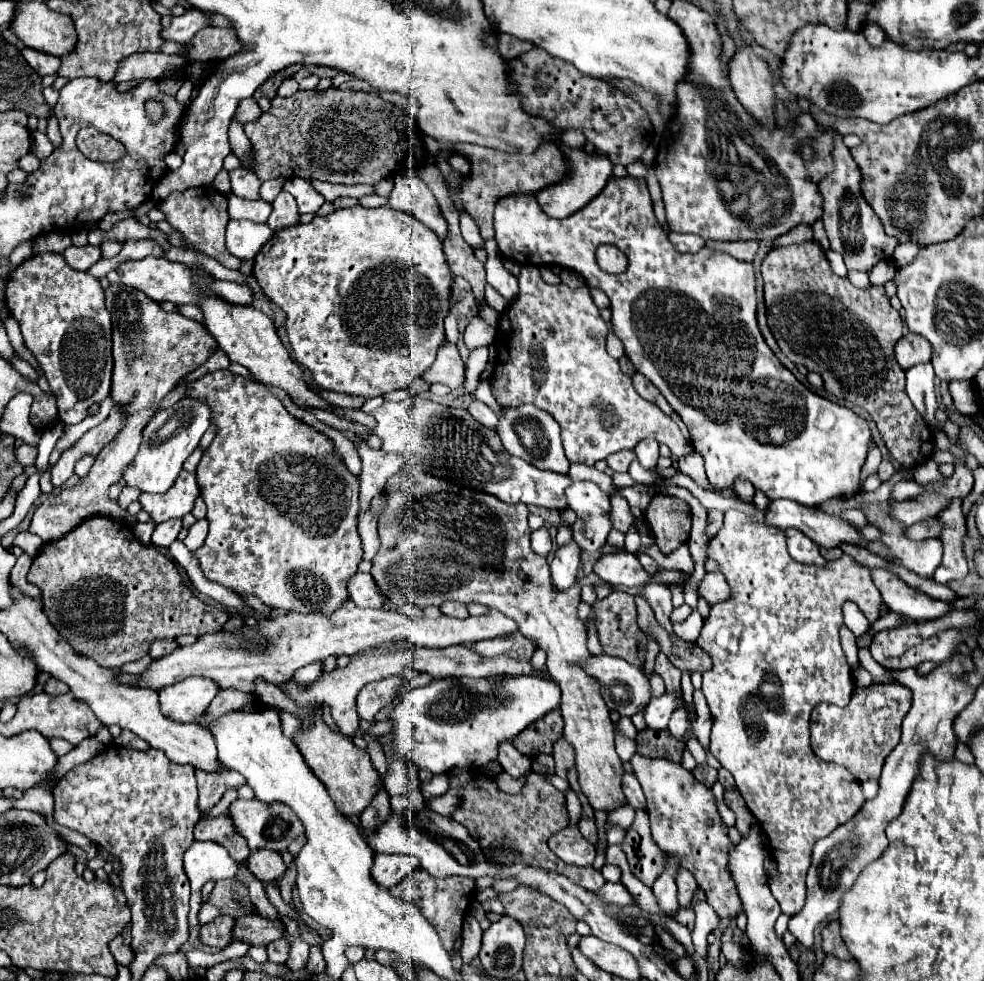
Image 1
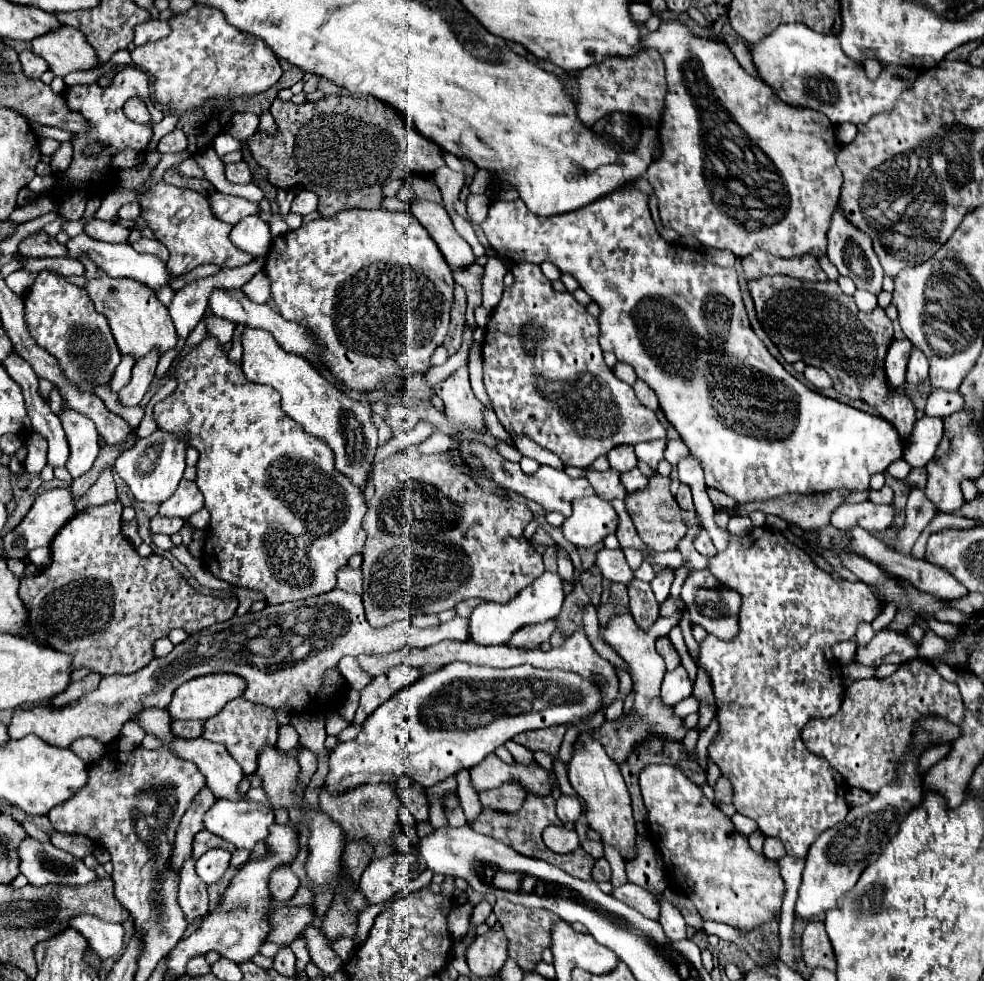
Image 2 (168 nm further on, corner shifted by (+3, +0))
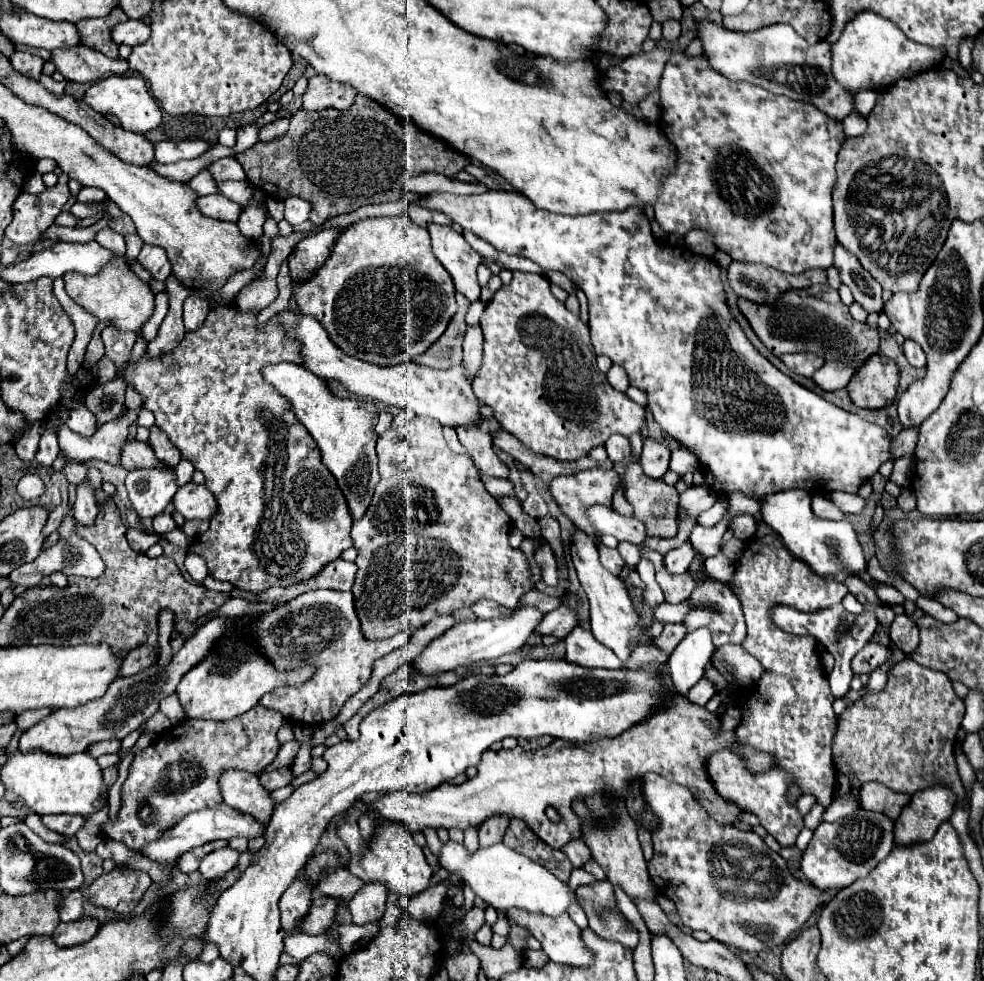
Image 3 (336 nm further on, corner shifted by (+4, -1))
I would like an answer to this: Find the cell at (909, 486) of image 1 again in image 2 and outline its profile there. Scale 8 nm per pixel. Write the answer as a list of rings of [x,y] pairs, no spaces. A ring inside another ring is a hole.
[[[884,485],[884,487],[878,489],[878,491],[870,491],[870,501],[878,503],[878,505],[890,505],[890,503],[894,501],[894,491],[892,491],[892,487]]]

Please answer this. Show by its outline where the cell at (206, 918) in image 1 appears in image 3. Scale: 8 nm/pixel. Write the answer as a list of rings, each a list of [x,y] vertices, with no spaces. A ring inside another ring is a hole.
[[[339,868],[331,876],[327,876],[321,884],[317,884],[315,892],[335,896],[339,900],[351,900],[357,894],[357,890],[363,886],[365,886],[363,880],[353,876],[347,868]]]

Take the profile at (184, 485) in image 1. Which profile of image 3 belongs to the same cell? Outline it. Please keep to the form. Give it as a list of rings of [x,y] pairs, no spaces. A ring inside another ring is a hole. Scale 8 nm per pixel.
[[[193,482],[177,490],[173,504],[177,512],[181,512],[187,520],[211,520],[217,512],[217,500],[207,490],[207,486],[199,486]]]

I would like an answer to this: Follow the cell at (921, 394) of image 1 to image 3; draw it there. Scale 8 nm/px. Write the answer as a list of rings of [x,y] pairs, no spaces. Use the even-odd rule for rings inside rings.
[[[905,340],[903,352],[905,352],[905,356],[907,356],[907,360],[909,360],[911,366],[915,366],[915,368],[925,368],[925,352],[921,350],[921,346],[919,346],[917,342]]]

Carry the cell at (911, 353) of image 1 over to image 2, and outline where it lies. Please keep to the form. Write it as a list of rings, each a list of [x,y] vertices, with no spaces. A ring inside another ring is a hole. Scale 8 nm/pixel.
[[[896,339],[886,355],[886,375],[892,387],[902,387],[906,377],[906,363],[910,359],[910,347],[914,347],[908,339]]]

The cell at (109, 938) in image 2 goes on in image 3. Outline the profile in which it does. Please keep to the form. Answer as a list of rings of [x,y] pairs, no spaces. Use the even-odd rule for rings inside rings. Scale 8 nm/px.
[[[73,890],[63,898],[63,904],[59,908],[59,916],[61,916],[61,922],[73,922],[83,916],[83,900],[81,900],[79,890]]]

